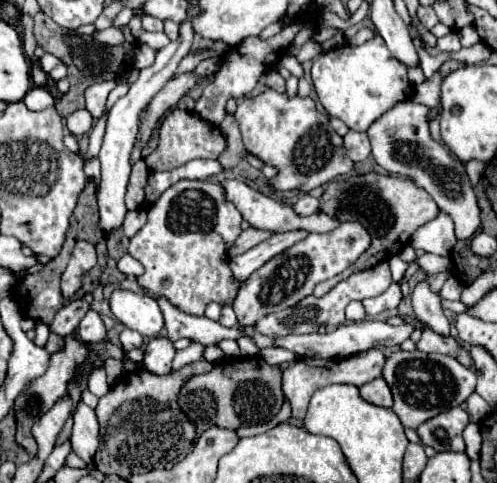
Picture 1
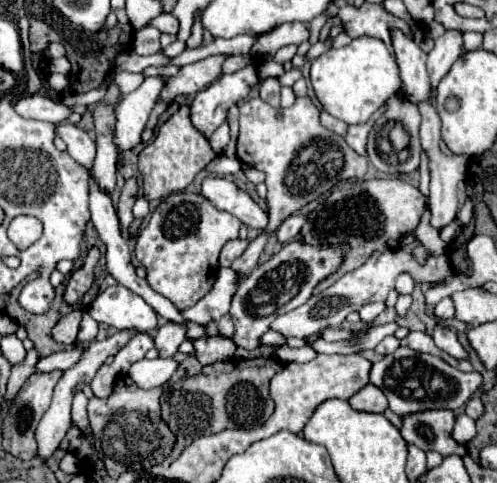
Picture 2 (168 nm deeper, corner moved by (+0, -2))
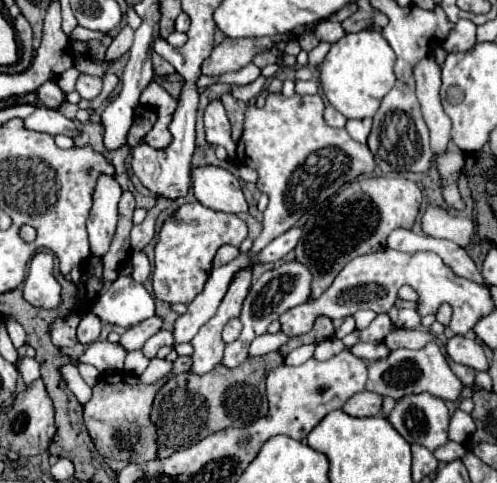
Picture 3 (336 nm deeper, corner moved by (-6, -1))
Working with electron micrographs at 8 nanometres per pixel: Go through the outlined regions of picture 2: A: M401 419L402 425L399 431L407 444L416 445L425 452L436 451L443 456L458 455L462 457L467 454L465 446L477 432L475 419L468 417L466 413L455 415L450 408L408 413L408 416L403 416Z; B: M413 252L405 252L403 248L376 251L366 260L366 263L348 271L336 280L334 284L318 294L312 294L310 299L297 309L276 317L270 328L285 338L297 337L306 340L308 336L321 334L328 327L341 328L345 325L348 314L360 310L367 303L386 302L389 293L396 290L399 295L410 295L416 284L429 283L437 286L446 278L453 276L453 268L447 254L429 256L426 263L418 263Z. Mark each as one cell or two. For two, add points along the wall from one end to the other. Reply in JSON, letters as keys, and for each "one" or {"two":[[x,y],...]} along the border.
{"A":{"two":[[457,415],[451,435],[464,446]]},"B":{"two":[[415,284],[411,276],[407,272],[403,272],[394,281],[395,289]]}}

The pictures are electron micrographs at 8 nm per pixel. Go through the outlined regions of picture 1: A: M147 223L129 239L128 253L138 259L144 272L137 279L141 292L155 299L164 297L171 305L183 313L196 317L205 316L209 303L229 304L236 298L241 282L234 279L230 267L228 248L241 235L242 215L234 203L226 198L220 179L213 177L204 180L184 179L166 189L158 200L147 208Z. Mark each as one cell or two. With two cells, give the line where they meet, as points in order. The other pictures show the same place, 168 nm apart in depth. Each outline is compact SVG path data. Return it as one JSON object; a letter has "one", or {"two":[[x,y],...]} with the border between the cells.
{"A":"one"}

